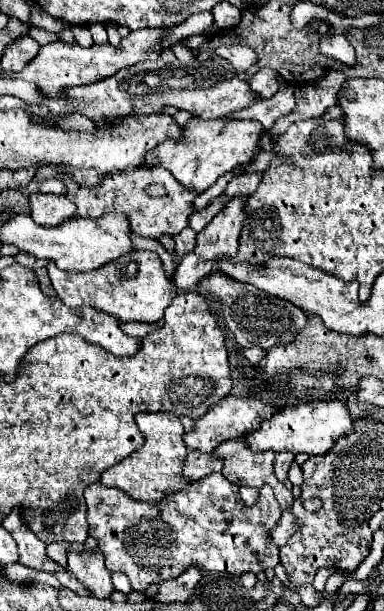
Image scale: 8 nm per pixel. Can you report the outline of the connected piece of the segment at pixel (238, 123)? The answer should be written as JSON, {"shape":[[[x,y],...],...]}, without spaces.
{"shape":[[[192,117],[182,129],[180,139],[164,141],[158,151],[150,153],[146,167],[162,165],[166,167],[186,189],[196,193],[206,191],[216,183],[216,179],[238,165],[246,165],[258,149],[258,141],[264,133],[262,123],[252,119],[202,119]]]}

